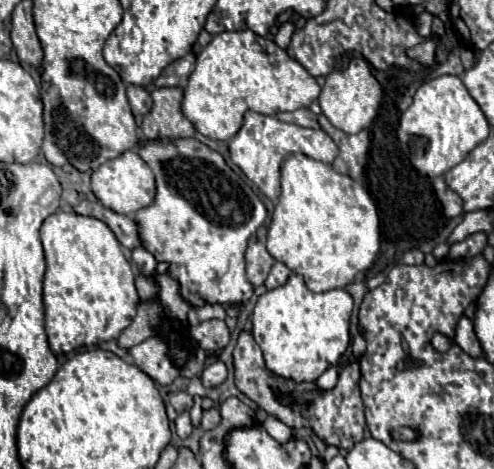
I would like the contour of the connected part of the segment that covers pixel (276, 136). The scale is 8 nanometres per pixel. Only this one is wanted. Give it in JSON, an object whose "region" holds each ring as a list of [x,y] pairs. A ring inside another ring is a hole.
{"region":[[[246,112],[244,114],[244,124],[238,130],[238,134],[230,142],[230,156],[236,166],[260,188],[264,196],[270,200],[276,200],[280,194],[280,164],[282,160],[292,154],[292,152],[302,152],[308,154],[314,160],[332,164],[334,158],[338,156],[338,146],[334,140],[320,128],[302,128],[296,124],[286,124],[280,122],[274,116],[264,116],[258,112]]]}

